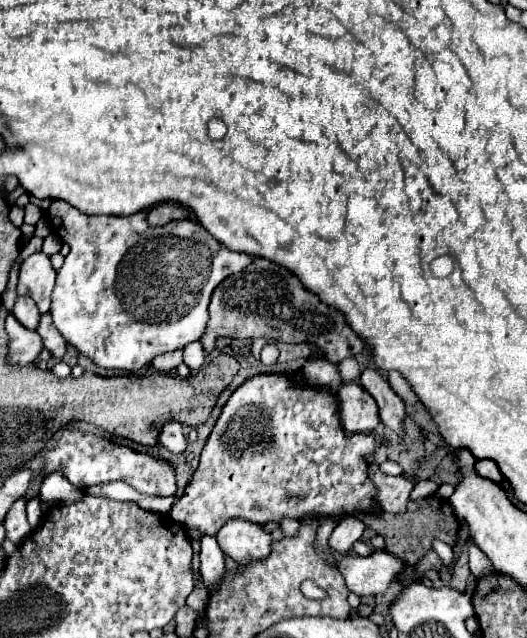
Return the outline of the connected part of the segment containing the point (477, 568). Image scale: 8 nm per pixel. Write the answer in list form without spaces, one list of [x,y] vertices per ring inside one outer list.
[[[469,542],[469,566],[471,566],[471,572],[475,578],[481,578],[481,576],[493,572],[489,558],[473,542]]]

